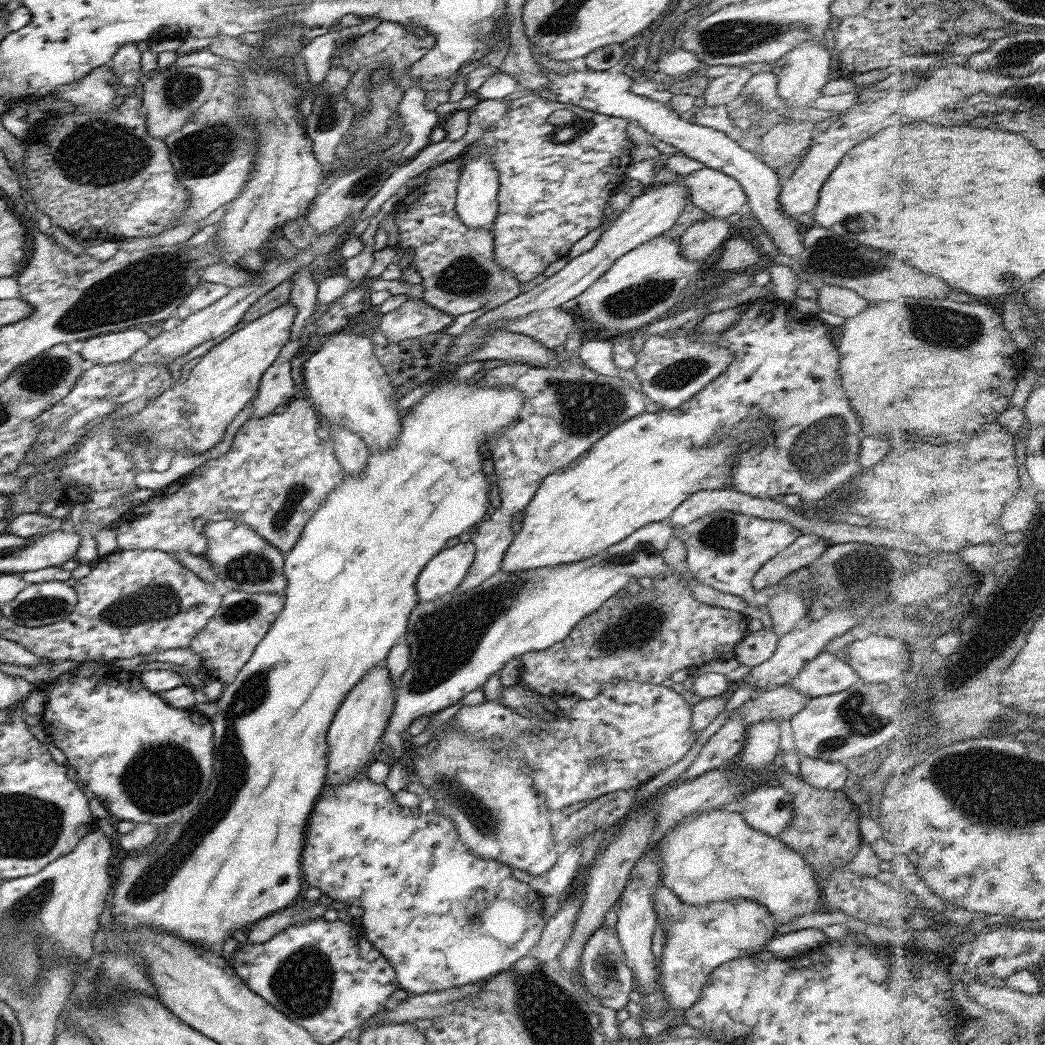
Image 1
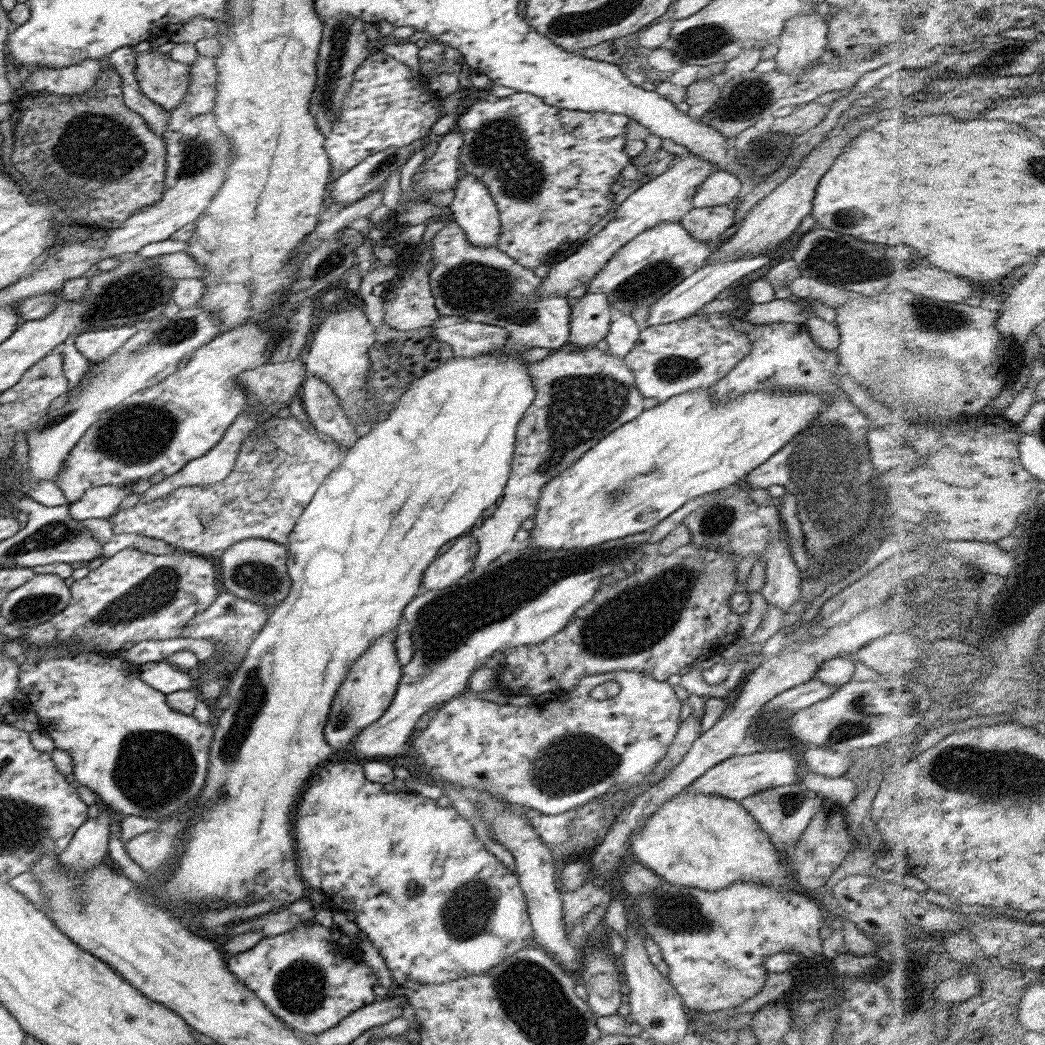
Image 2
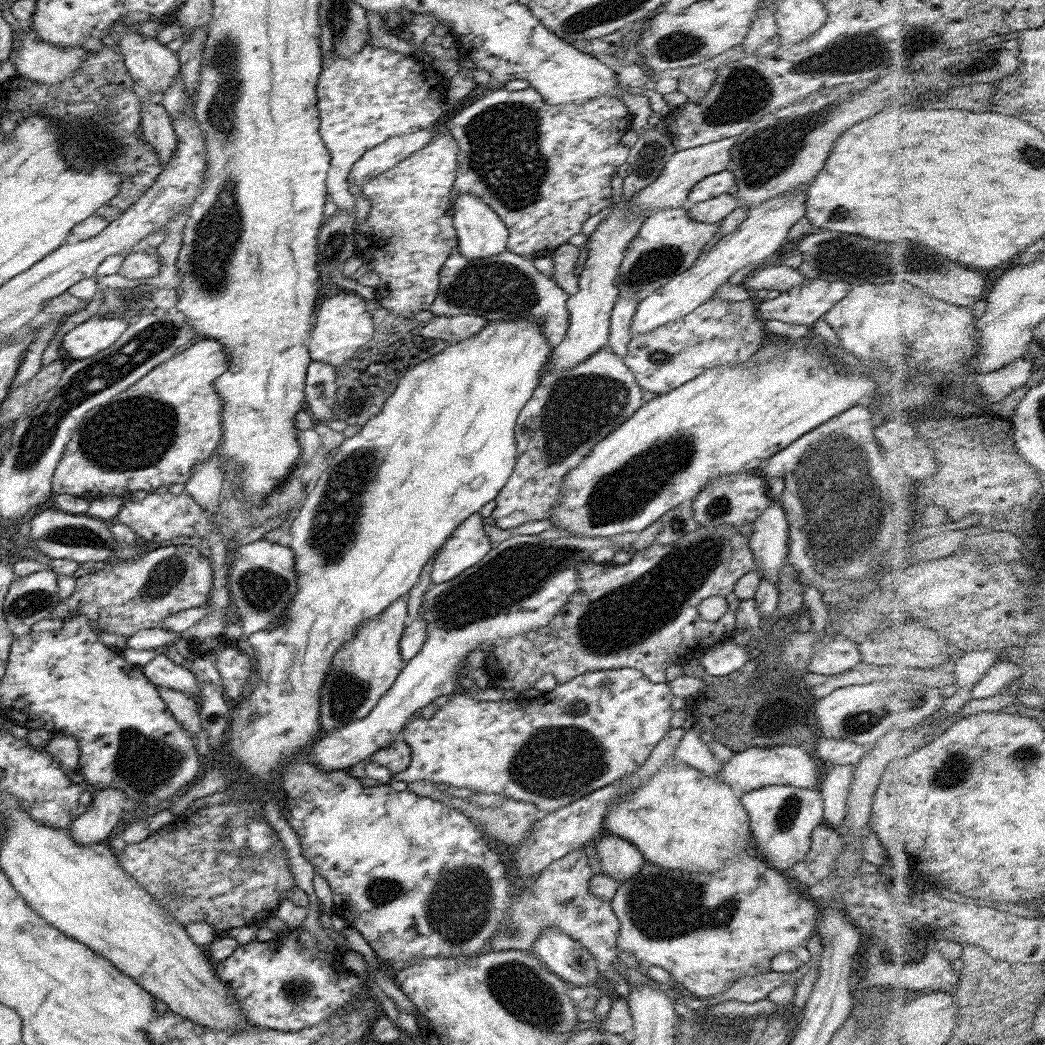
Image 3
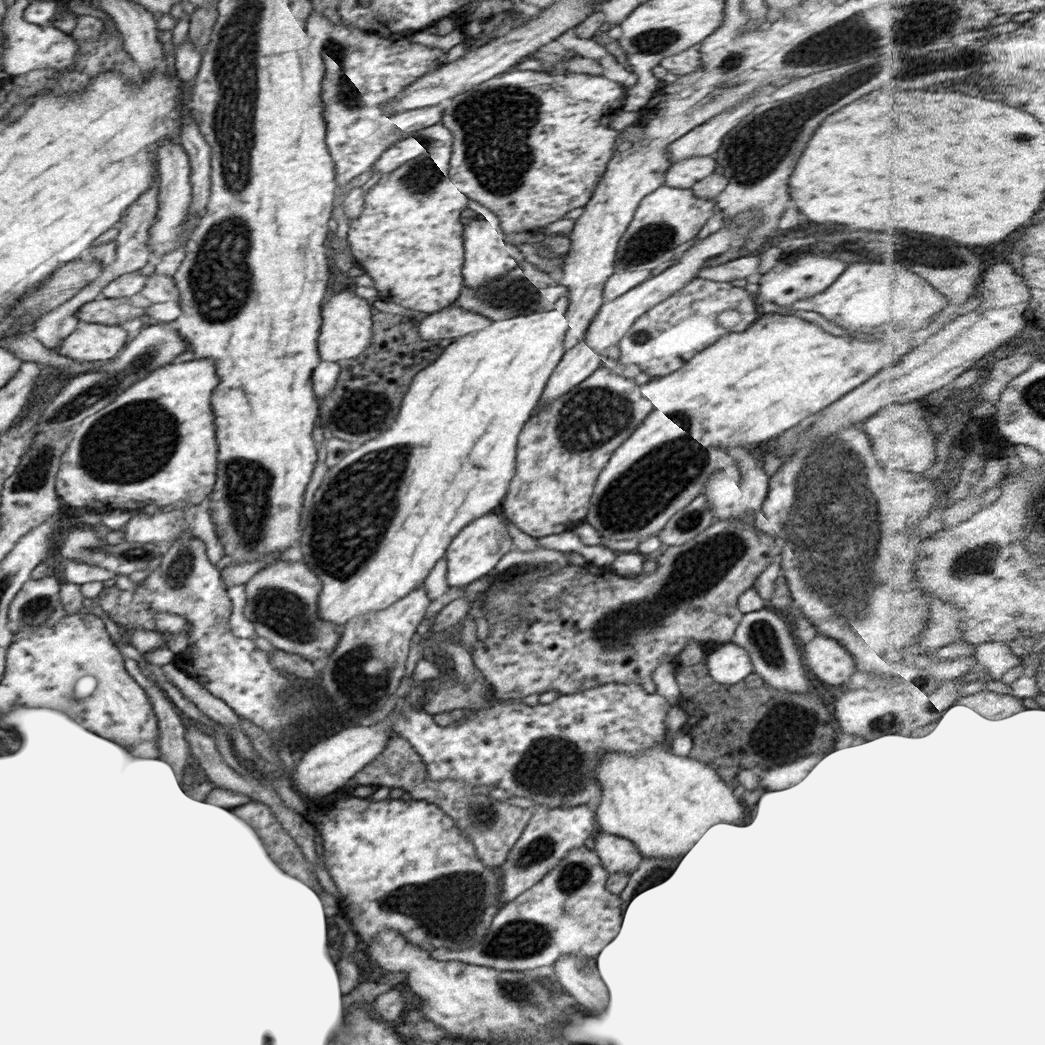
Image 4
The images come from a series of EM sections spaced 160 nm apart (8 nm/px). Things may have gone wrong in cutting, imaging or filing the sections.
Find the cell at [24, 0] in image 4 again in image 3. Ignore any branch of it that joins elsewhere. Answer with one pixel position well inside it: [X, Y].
[45, 64]

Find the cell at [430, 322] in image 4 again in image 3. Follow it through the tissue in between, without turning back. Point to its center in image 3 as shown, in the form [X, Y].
[453, 329]

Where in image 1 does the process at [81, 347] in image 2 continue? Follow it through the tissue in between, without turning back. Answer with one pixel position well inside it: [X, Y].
[119, 347]

